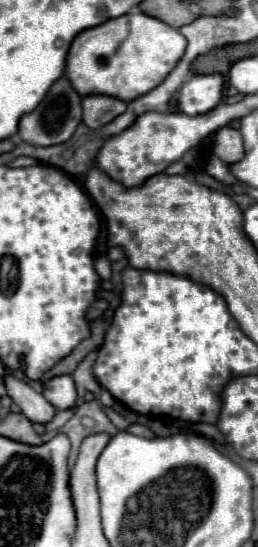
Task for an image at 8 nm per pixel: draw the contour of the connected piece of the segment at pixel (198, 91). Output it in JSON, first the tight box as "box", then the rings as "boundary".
{"box":[177,75,223,115],"boundary":[[[193,75],[179,91],[177,107],[185,115],[203,115],[217,107],[223,95],[221,75]]]}

